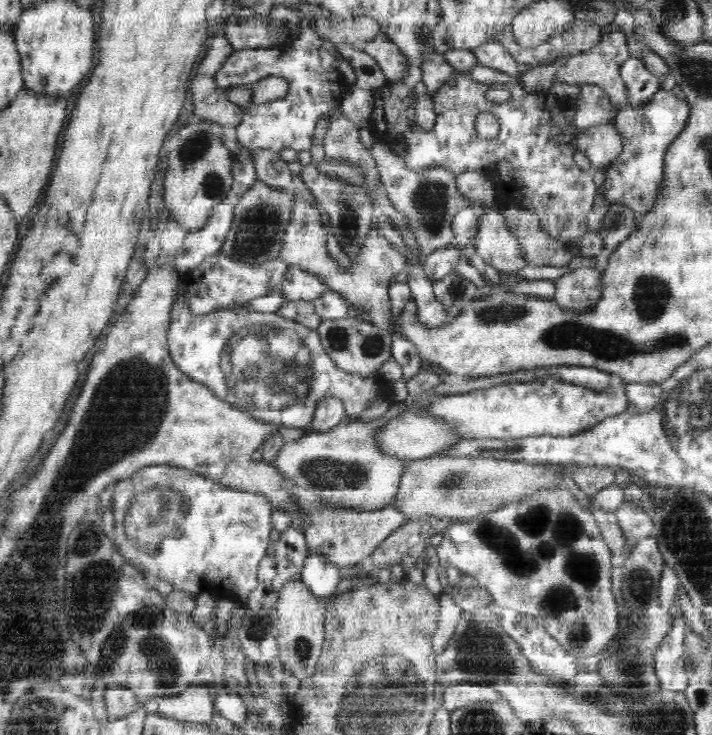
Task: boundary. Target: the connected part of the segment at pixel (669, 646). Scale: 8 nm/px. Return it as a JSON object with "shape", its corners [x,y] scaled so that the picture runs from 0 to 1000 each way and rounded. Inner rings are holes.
{"shape":[[[948,859],[938,860],[934,865],[933,876],[927,876],[927,884],[921,887],[921,909],[919,912],[921,912],[921,917],[924,917],[927,928],[930,928],[930,936],[944,939],[944,941],[962,941],[969,917],[963,914],[961,876],[955,873],[955,879],[952,879],[952,873],[949,873],[952,868],[956,868],[958,863],[955,859]]]}

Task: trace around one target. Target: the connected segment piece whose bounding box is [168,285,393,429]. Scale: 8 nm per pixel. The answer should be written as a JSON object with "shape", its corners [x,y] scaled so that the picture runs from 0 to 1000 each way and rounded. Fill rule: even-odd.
{"shape":[[[256,389],[256,395],[249,395],[250,408],[244,411],[244,419],[242,431],[239,431],[237,454],[236,454],[236,471],[239,475],[239,484],[243,487],[246,497],[258,507],[263,509],[270,517],[285,522],[299,531],[299,535],[306,541],[327,550],[329,554],[337,555],[340,559],[350,561],[357,570],[369,573],[374,576],[382,574],[389,581],[406,581],[406,582],[430,582],[435,580],[435,574],[440,574],[441,563],[452,546],[459,541],[469,540],[480,546],[480,551],[485,554],[485,563],[493,569],[504,569],[511,558],[517,554],[520,544],[528,541],[528,539],[551,541],[551,520],[539,520],[537,514],[529,512],[527,506],[517,510],[492,509],[475,498],[471,497],[451,468],[449,450],[444,446],[438,449],[435,445],[430,445],[426,439],[419,439],[410,434],[399,434],[389,426],[382,424],[354,424],[348,423],[343,416],[329,418],[327,420],[306,420],[305,423],[288,427],[272,429],[267,426],[264,420],[264,412],[261,403],[260,389]]]}

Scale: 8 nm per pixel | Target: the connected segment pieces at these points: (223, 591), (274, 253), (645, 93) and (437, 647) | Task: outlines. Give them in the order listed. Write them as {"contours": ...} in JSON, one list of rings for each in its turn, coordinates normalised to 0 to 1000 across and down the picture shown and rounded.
{"contours":[[[[213,631],[213,634],[202,634],[197,639],[191,639],[183,650],[174,650],[163,656],[163,661],[157,667],[157,688],[160,701],[160,737],[166,739],[166,751],[171,754],[177,763],[185,767],[212,790],[235,789],[242,795],[243,803],[257,803],[278,812],[284,805],[298,808],[303,816],[324,815],[336,819],[340,826],[346,826],[346,816],[351,811],[351,805],[357,805],[362,797],[362,776],[364,767],[374,756],[376,740],[386,729],[383,720],[382,691],[379,682],[374,680],[374,675],[368,671],[347,671],[329,664],[320,664],[309,657],[303,657],[299,652],[288,646],[272,645],[271,641],[261,635],[244,633]]],[[[360,246],[340,267],[329,284],[327,301],[312,333],[310,341],[334,356],[361,358],[367,361],[381,350],[390,350],[412,288],[416,272],[410,257],[395,259],[395,254],[379,253],[378,249]]],[[[882,78],[872,90],[872,105],[879,114],[882,144],[904,143],[928,121],[928,110],[906,91],[904,83],[892,78]]],[[[621,808],[621,814],[617,812],[615,852],[608,865],[610,887],[612,891],[626,884],[632,868],[638,865],[643,854],[646,835],[649,835],[649,830],[646,830],[635,811]]]]}

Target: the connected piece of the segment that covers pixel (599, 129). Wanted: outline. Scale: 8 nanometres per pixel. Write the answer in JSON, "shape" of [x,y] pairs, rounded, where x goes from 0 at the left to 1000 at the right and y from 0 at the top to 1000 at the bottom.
{"shape":[[[857,163],[809,182],[809,201],[829,216],[831,234],[840,231],[841,237],[847,237],[844,233],[875,205],[875,190],[862,166]]]}

